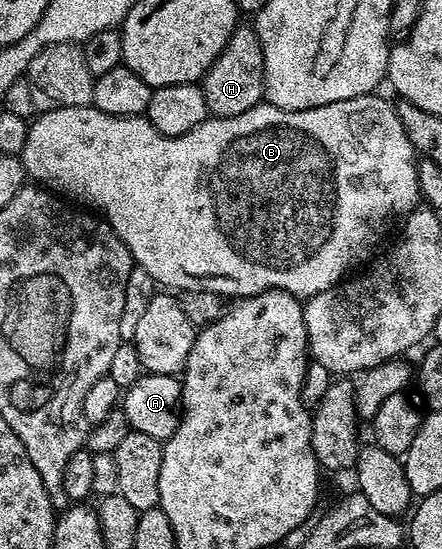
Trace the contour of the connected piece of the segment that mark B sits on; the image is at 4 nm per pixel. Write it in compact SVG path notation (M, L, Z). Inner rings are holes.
M376 92L363 94L354 100L338 100L334 104L326 104L325 106L310 108L309 110L283 110L277 106L259 104L250 108L249 111L242 112L241 115L230 116L229 119L209 116L202 124L198 124L198 128L190 128L190 132L186 132L182 136L162 136L158 132L158 128L154 128L154 124L148 122L147 117L127 118L126 116L110 116L94 105L79 106L78 108L54 108L53 110L37 113L35 115L37 118L35 119L33 117L31 121L29 121L26 148L22 155L24 173L33 183L39 184L53 192L59 191L61 195L67 196L69 199L89 198L89 200L97 206L95 209L99 211L104 221L112 225L113 232L126 243L128 250L132 253L133 263L142 267L146 272L150 272L150 276L154 281L169 291L183 292L186 290L201 290L202 292L214 292L228 300L235 300L237 298L249 298L250 296L261 294L267 290L285 290L287 294L293 294L298 299L307 300L318 292L326 292L331 286L337 285L337 283L349 273L349 271L347 272L348 265L350 265L351 262L358 261L359 258L367 252L368 245L371 244L372 237L375 236L376 230L383 228L384 218L392 218L395 214L407 216L411 214L413 210L417 209L418 203L421 201L419 172L417 170L417 152L406 136L406 128L402 128L402 120L398 120L395 105L393 105L391 101L388 103L386 99L379 98L378 95L379 93Z

